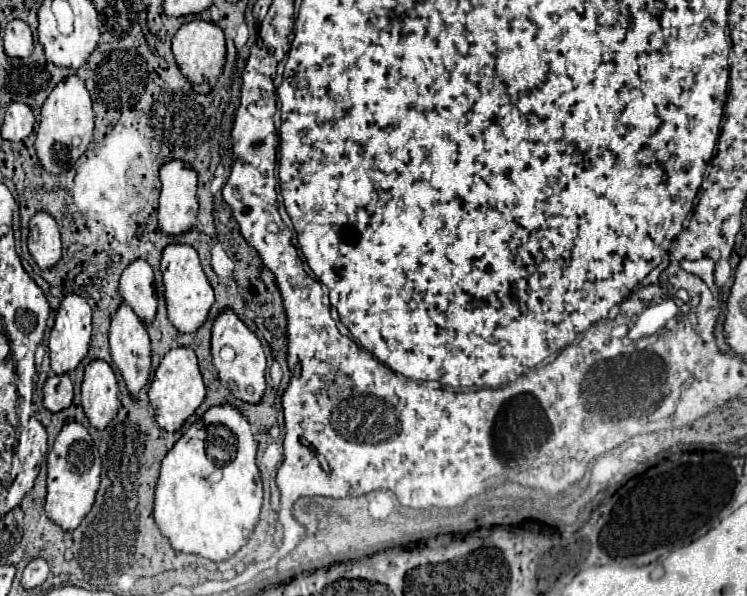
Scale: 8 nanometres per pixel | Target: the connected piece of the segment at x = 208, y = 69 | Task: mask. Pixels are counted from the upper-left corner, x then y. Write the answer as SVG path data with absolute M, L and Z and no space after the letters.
M204 19L188 21L176 31L176 35L172 39L172 53L174 53L174 59L180 67L180 71L190 81L192 89L196 93L208 93L214 87L218 75L222 73L222 65L224 65L224 57L226 57L224 33L218 25L214 25L210 21L204 21Z

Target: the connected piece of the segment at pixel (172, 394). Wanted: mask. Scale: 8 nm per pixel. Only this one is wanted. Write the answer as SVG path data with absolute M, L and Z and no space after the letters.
M190 347L170 349L162 357L162 361L154 373L154 379L150 383L150 389L148 389L150 405L154 409L154 421L166 431L180 429L182 423L200 407L204 393L206 393L206 389L204 389L204 381L202 381L200 369L198 369L196 353Z

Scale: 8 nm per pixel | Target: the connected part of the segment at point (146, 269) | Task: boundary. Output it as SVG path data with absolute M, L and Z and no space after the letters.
M132 261L120 277L120 295L136 315L148 325L156 313L156 293L154 293L154 271L148 261Z

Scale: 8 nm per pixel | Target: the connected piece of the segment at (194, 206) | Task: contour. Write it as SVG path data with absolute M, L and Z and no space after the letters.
M166 161L160 167L160 207L158 207L158 223L160 229L168 235L178 235L184 231L190 231L196 223L198 213L198 201L196 201L196 171L186 165L186 161Z

